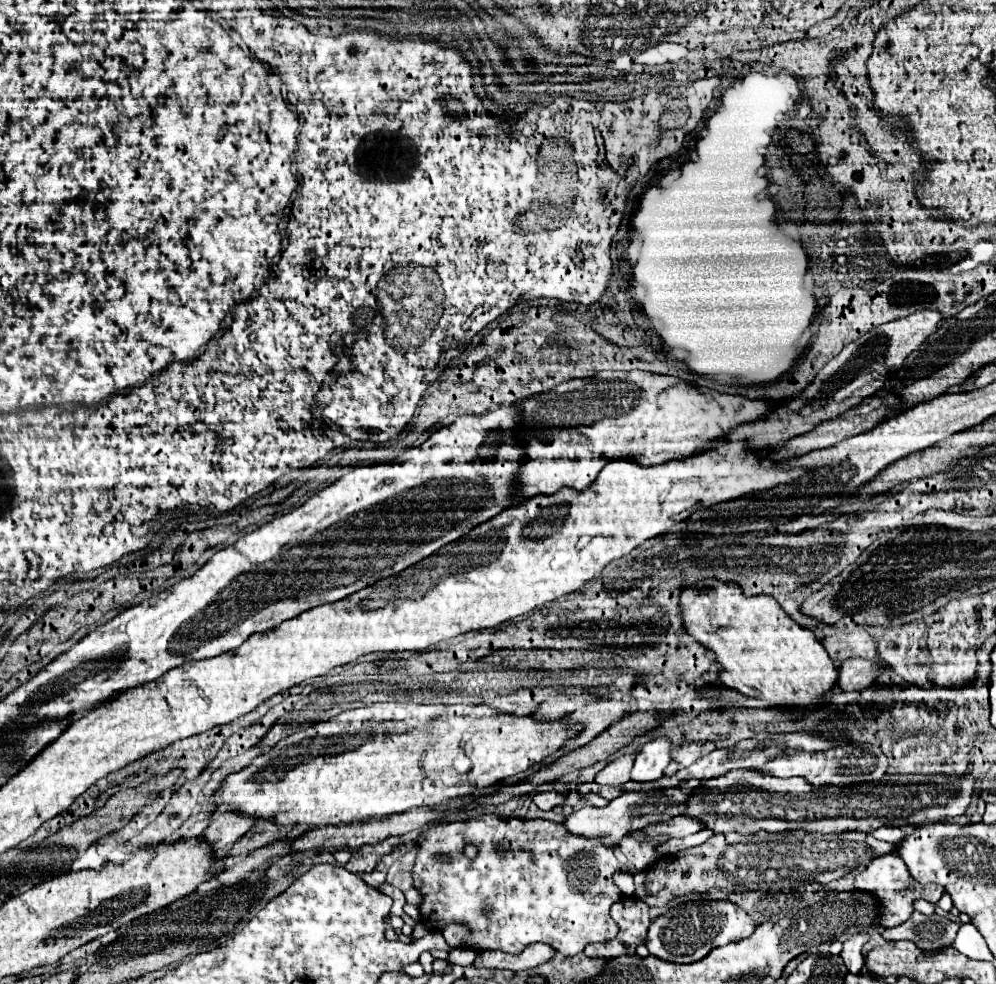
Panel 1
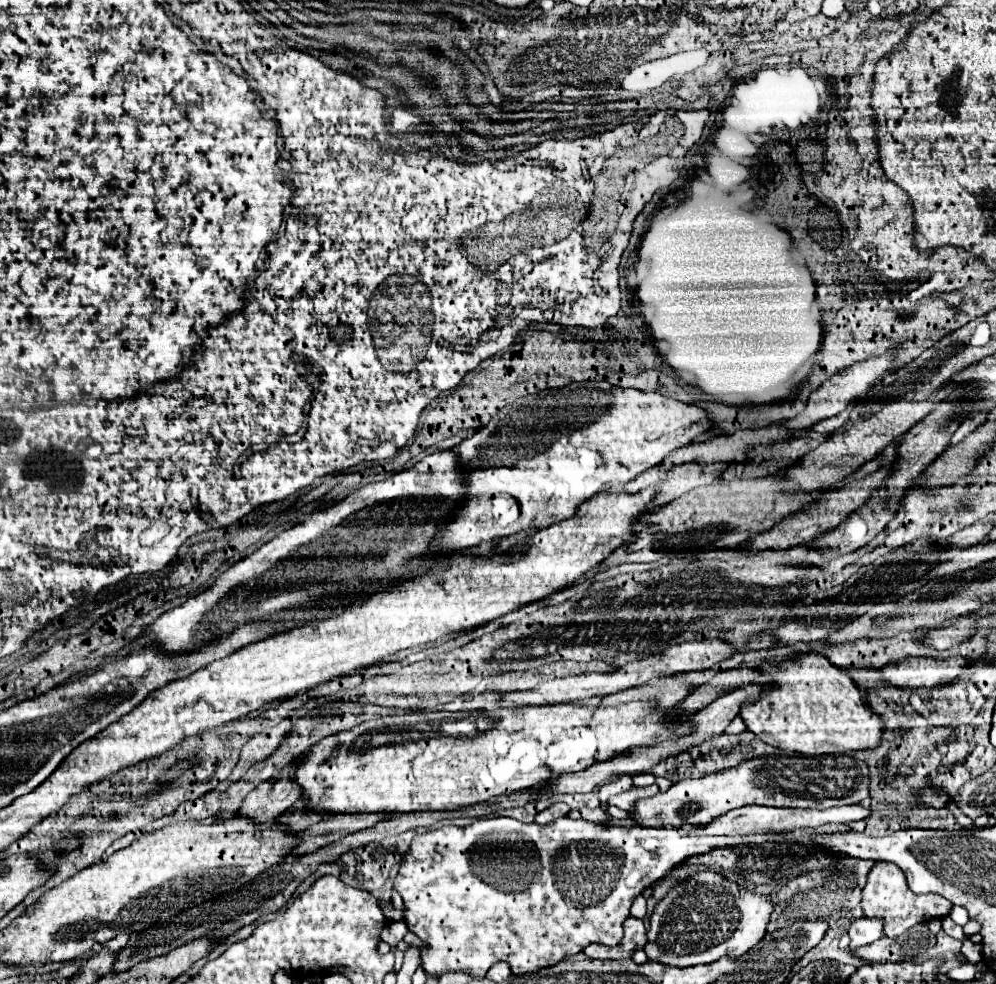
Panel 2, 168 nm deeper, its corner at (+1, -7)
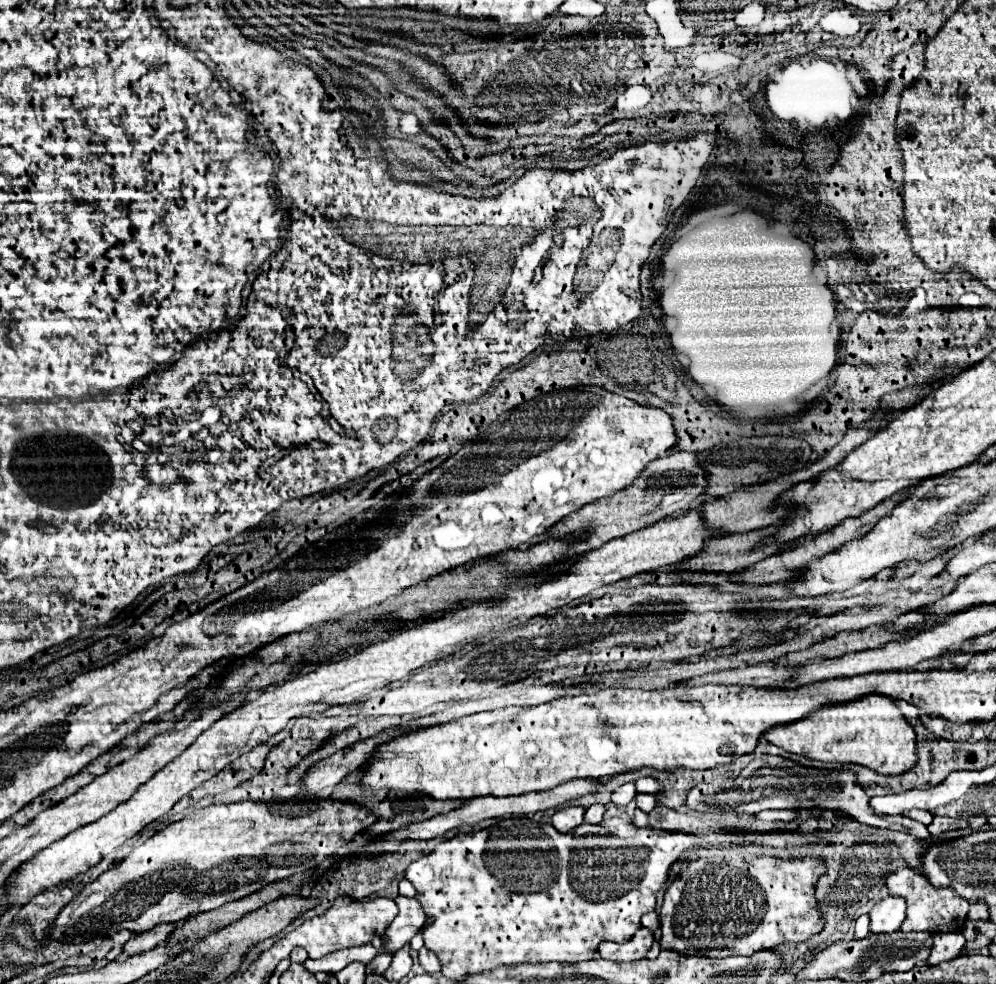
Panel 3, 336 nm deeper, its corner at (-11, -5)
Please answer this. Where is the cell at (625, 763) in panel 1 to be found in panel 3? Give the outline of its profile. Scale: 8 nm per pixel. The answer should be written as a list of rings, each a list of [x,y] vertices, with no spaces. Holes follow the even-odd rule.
[[[633,782],[623,784],[621,788],[617,788],[617,790],[611,794],[611,802],[613,802],[613,804],[619,804],[619,806],[629,804],[633,798],[635,798],[635,784],[633,784]]]

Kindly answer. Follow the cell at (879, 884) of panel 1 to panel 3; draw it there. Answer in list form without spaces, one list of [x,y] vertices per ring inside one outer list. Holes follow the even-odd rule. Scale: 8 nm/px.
[[[899,868],[893,874],[887,876],[887,886],[891,894],[903,896],[907,900],[907,918],[901,926],[901,932],[957,932],[963,928],[969,902],[963,900],[955,890],[951,888],[933,888],[933,884],[927,880],[927,876],[915,868]],[[961,920],[961,928],[957,928],[957,922]]]

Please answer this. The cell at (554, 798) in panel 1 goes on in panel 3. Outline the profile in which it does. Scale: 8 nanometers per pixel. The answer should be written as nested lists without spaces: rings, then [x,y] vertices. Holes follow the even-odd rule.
[[[579,806],[561,808],[561,810],[557,810],[557,812],[553,814],[551,824],[553,824],[559,832],[567,834],[567,832],[571,832],[571,830],[575,830],[577,826],[583,824],[583,814],[585,814],[585,810],[579,808]]]

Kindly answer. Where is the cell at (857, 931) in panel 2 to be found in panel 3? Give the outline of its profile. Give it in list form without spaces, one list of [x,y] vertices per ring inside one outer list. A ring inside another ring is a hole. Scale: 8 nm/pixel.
[[[903,896],[881,898],[873,906],[869,916],[871,916],[871,934],[897,932],[905,920],[905,898]]]

